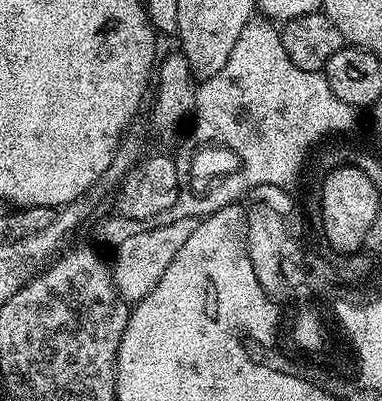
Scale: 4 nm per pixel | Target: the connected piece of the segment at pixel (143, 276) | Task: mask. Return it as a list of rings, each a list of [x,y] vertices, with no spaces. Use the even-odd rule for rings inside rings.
[[[196,218],[184,219],[183,221],[171,221],[171,225],[159,225],[155,229],[147,229],[147,233],[134,233],[134,235],[123,241],[111,255],[111,270],[113,272],[113,284],[117,290],[117,296],[127,304],[136,305],[155,289],[159,277],[167,273],[167,265],[175,261],[175,253],[183,249],[187,237],[197,227]]]

